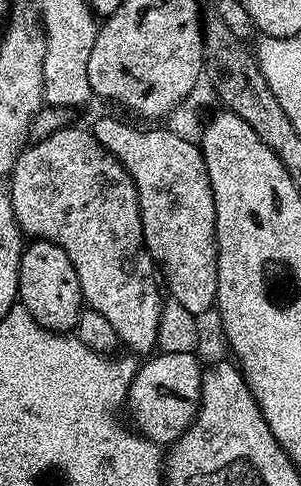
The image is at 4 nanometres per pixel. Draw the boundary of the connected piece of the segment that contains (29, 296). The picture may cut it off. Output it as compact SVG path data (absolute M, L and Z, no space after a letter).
M35 239L23 246L18 274L18 303L44 329L73 332L84 310L84 300L76 269L72 269L72 261L68 261L68 253L60 249L60 245L49 243L47 239Z

